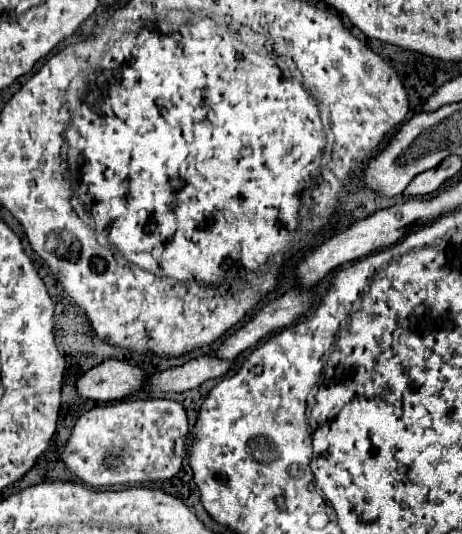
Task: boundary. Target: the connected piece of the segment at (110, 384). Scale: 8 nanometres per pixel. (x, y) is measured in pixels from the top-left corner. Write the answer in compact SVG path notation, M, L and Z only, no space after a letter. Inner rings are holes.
M105 360L103 364L87 370L77 382L77 394L95 402L113 402L133 396L143 386L147 374L121 360Z

